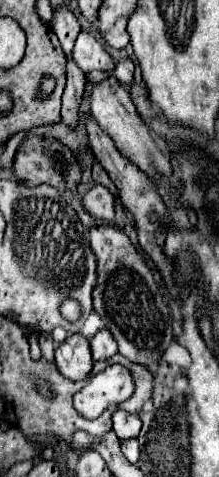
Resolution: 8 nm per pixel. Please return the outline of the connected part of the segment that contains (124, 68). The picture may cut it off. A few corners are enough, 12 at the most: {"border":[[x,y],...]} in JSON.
{"border":[[129,57],[117,63],[117,77],[133,83],[135,63]]}

